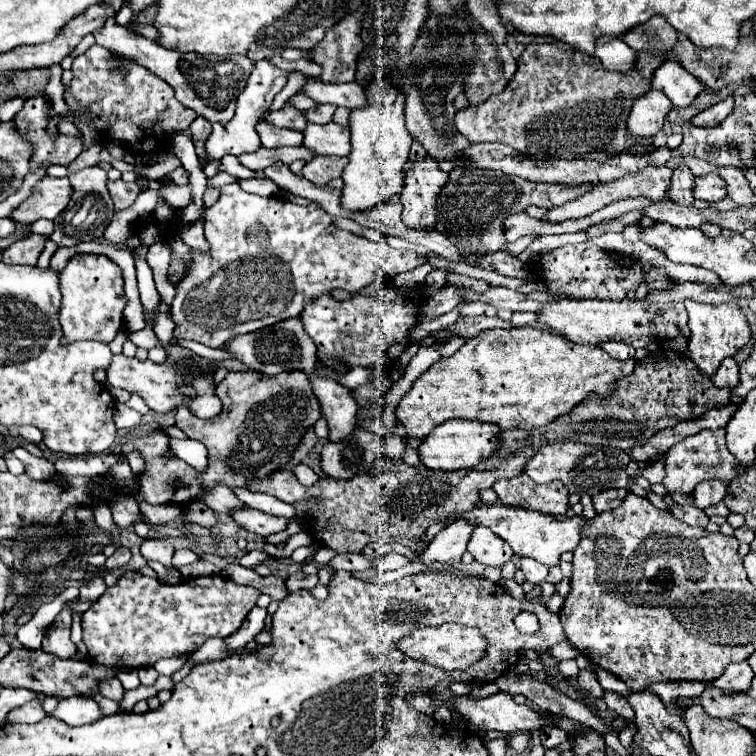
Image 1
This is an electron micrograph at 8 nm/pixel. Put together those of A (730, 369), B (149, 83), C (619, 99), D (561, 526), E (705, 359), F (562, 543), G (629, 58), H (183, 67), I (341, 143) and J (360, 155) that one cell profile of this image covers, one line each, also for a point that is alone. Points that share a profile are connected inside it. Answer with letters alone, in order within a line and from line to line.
A
B
C
D F
E
G
H
I
J

